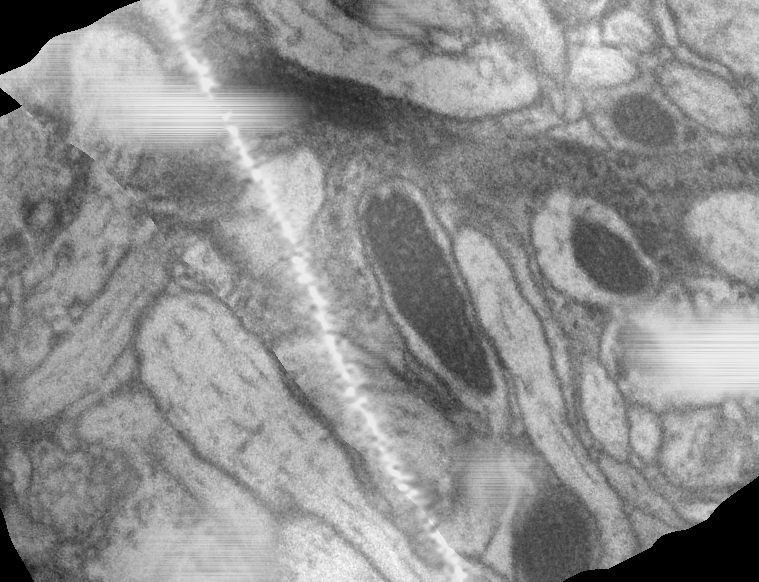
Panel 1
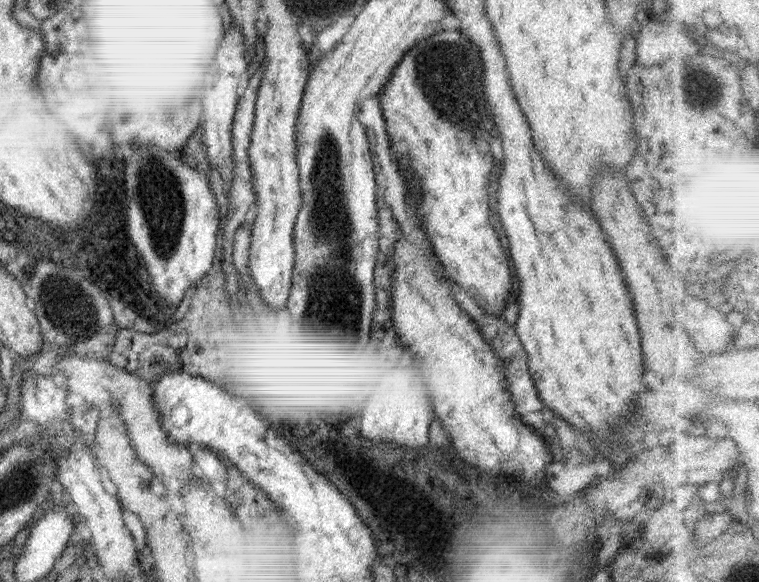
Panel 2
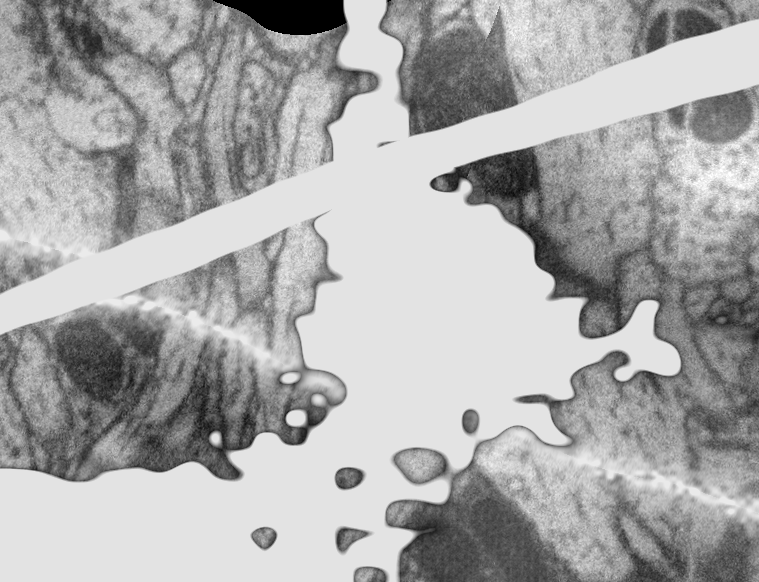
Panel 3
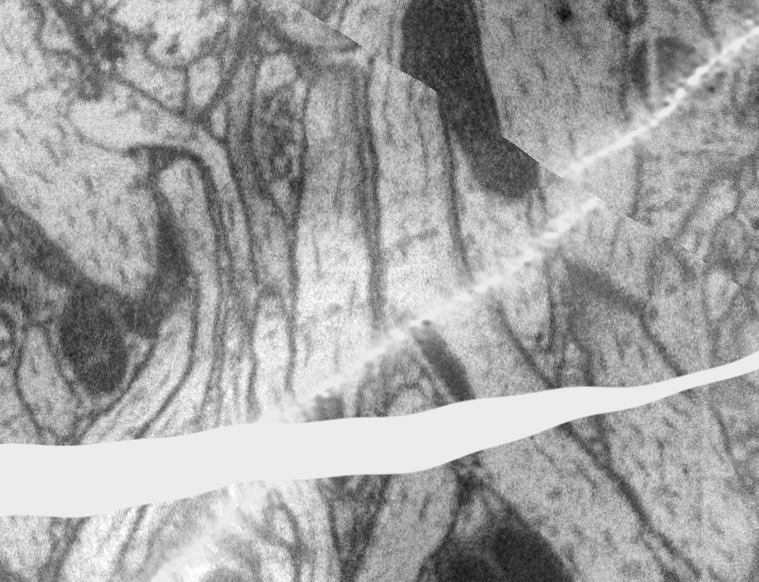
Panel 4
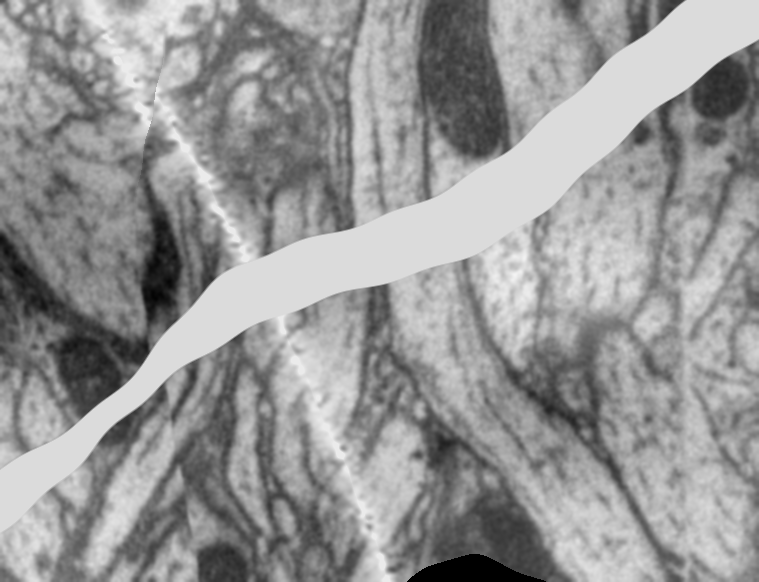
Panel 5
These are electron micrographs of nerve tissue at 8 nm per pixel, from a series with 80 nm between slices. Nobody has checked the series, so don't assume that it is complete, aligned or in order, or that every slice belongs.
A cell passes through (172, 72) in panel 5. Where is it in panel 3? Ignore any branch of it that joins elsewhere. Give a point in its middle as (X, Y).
(187, 71)

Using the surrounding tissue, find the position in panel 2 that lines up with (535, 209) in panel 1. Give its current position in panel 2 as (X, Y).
(198, 267)

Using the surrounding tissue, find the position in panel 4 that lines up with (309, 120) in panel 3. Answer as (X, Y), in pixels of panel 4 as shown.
(332, 111)

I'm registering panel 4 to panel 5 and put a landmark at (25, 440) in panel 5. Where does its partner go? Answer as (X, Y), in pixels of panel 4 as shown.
(33, 418)

